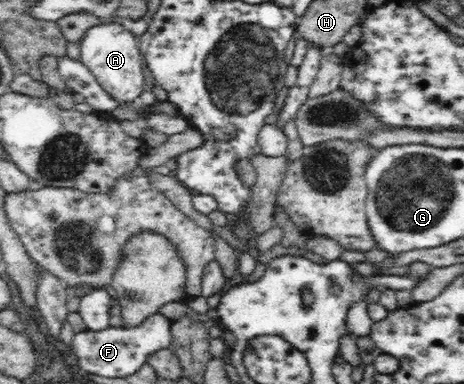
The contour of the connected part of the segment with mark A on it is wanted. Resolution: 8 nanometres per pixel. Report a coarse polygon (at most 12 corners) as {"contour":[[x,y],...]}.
{"contour":[[102,20],[80,40],[80,62],[117,101],[146,87],[138,38]]}

